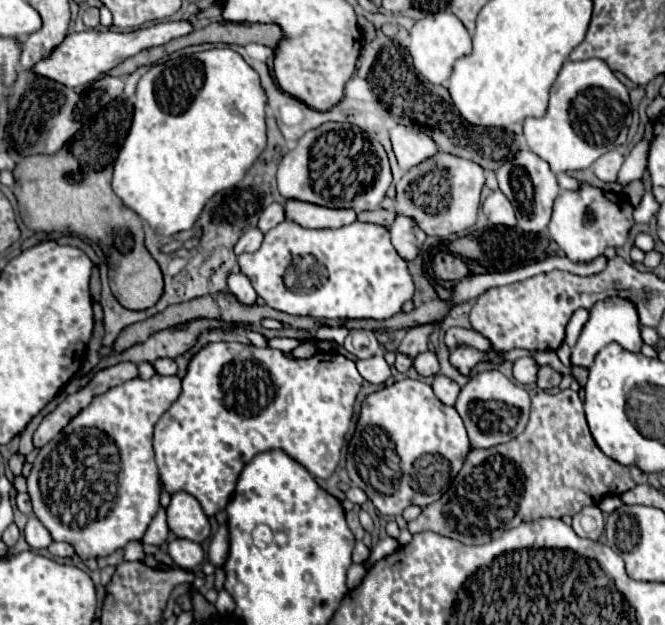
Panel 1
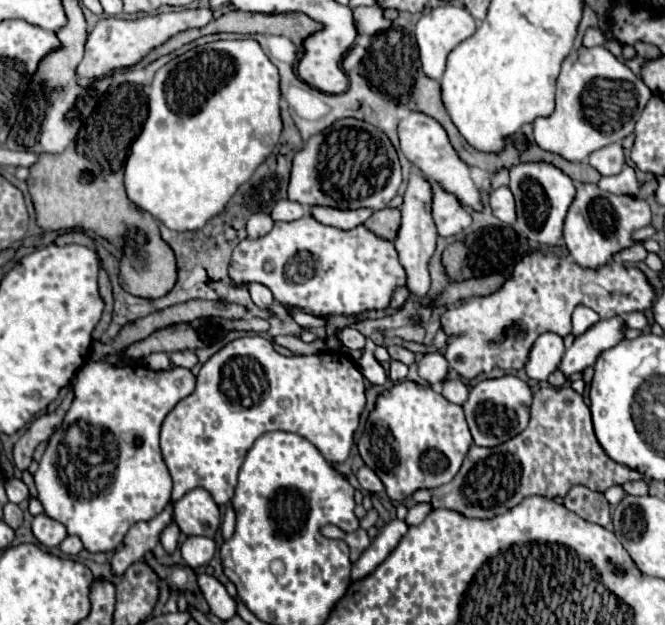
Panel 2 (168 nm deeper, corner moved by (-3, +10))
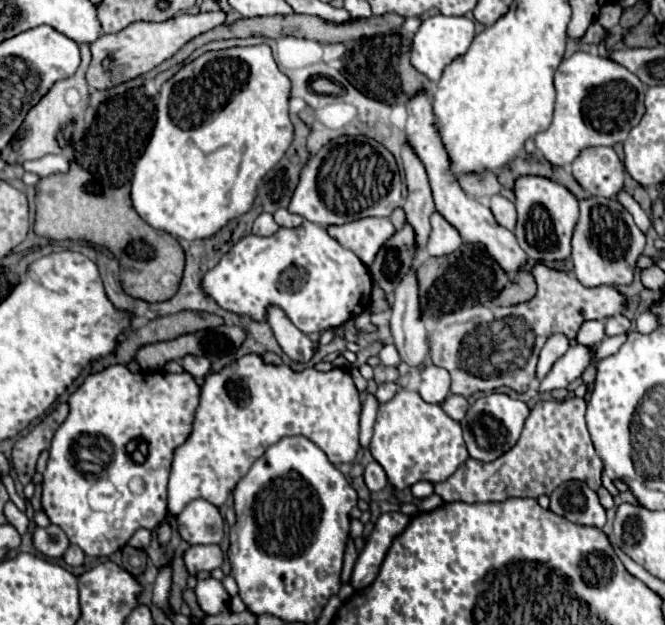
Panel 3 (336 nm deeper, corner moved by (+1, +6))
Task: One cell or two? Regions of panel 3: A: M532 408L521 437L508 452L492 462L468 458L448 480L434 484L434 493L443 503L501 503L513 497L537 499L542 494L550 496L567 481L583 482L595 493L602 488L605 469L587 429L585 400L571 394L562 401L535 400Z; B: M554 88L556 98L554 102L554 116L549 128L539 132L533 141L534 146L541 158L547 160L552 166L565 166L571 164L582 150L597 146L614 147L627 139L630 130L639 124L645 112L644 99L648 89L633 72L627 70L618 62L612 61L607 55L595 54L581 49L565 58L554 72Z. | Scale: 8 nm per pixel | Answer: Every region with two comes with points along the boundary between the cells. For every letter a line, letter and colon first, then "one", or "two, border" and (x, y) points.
A: one
B: one

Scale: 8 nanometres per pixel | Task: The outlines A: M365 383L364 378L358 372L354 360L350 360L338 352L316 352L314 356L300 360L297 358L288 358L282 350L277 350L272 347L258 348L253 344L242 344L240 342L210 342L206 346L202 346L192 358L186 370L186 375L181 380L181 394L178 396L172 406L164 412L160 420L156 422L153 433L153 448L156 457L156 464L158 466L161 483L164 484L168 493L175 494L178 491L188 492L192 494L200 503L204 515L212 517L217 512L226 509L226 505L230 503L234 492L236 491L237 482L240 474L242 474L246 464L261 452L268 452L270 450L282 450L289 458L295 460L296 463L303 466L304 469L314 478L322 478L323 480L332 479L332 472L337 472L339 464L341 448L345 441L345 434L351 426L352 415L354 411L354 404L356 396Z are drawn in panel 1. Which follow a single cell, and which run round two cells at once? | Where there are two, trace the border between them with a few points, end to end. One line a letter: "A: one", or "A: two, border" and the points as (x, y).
A: one

